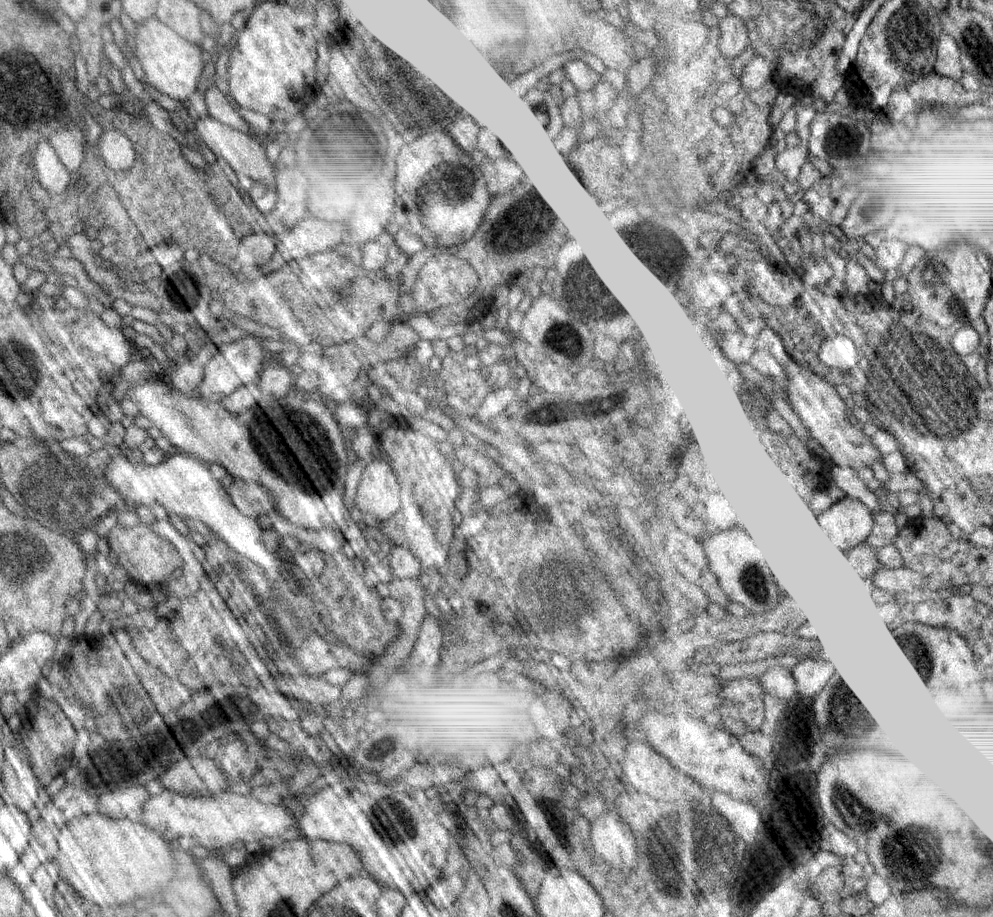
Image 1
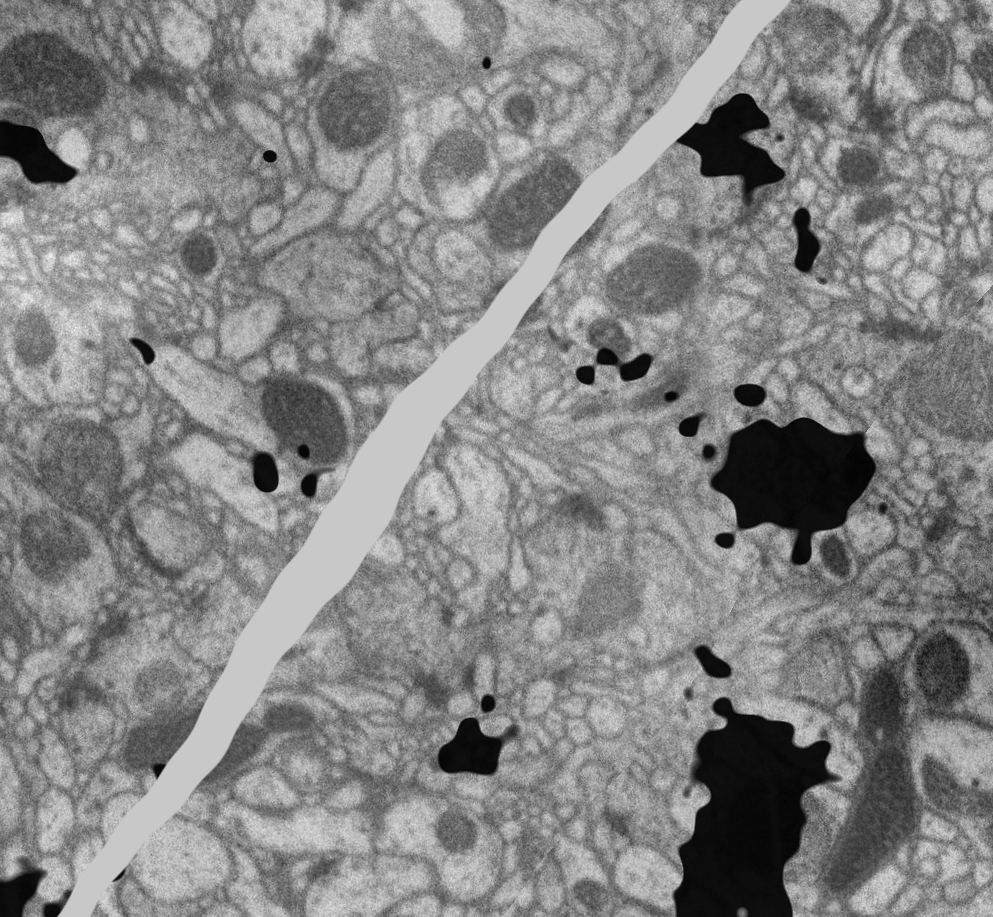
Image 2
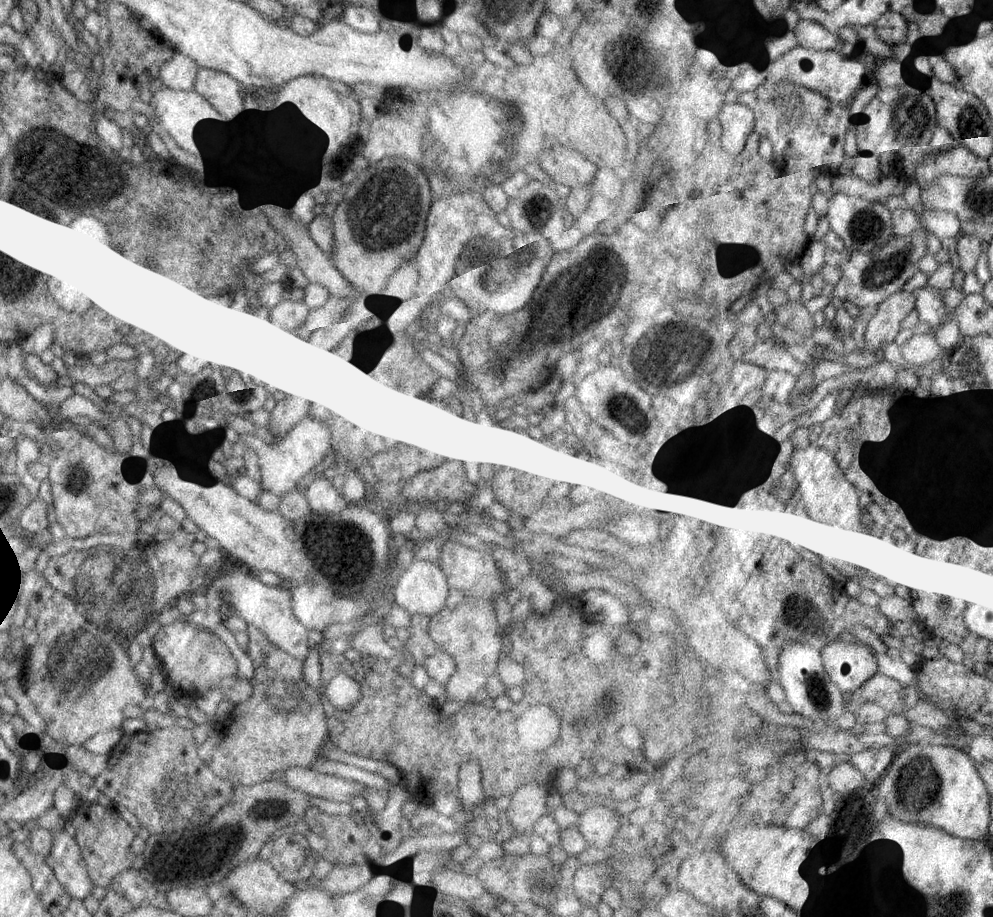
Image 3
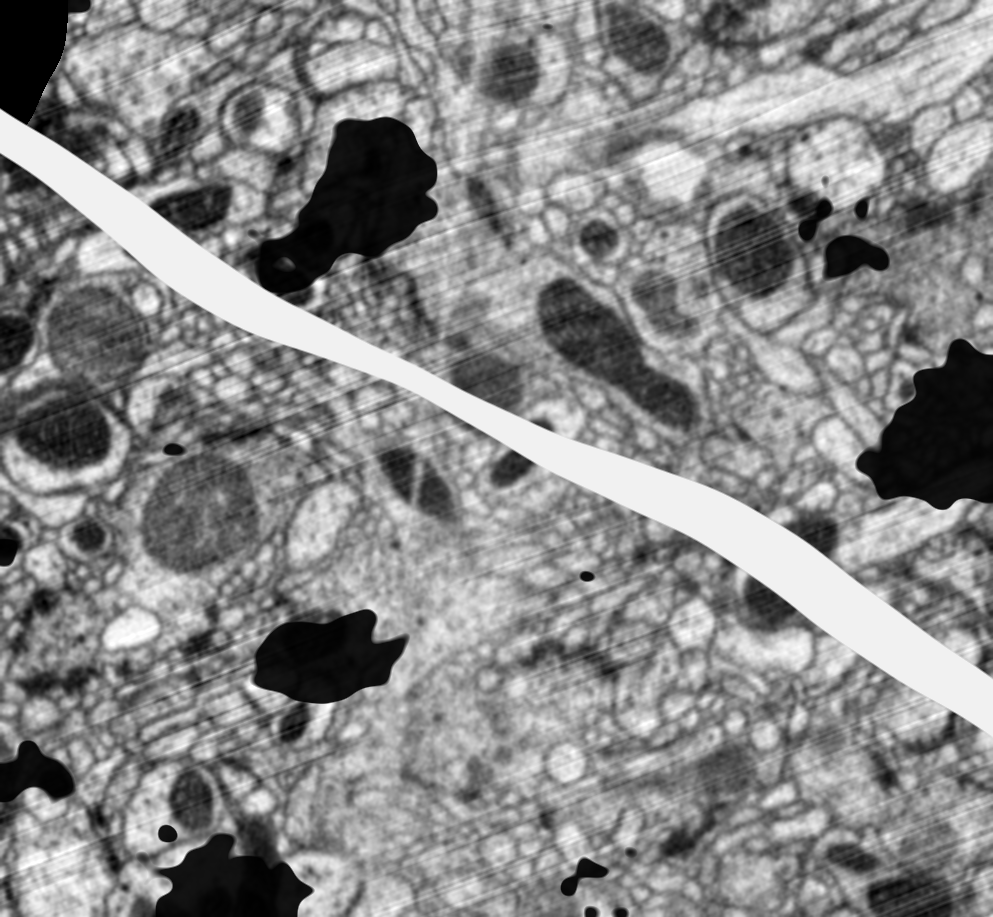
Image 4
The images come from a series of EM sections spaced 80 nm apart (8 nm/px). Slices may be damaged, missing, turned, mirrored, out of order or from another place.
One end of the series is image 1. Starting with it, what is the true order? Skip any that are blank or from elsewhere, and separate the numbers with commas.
1, 2, 3, 4

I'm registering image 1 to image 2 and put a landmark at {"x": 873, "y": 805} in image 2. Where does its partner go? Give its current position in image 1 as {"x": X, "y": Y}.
{"x": 777, "y": 822}

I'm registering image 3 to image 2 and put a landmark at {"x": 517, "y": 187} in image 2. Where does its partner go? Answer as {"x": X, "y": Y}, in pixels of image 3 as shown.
{"x": 564, "y": 276}

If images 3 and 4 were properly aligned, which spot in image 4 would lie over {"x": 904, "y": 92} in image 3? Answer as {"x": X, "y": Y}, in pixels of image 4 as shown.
{"x": 254, "y": 91}

